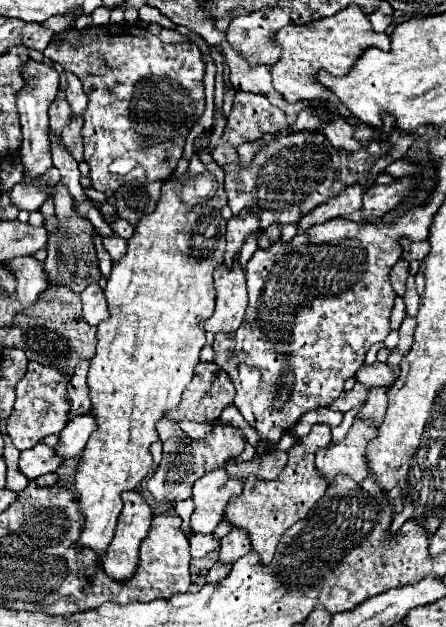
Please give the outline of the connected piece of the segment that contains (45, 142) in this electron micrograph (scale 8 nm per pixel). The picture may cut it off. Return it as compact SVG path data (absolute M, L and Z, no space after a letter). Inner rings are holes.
M29 60L23 68L23 76L27 80L27 88L17 96L17 108L21 116L21 128L23 128L23 146L21 146L21 162L23 162L23 182L33 182L45 174L45 170L53 168L51 160L51 142L49 142L49 104L55 100L59 90L59 74L53 66L47 66L43 62Z

